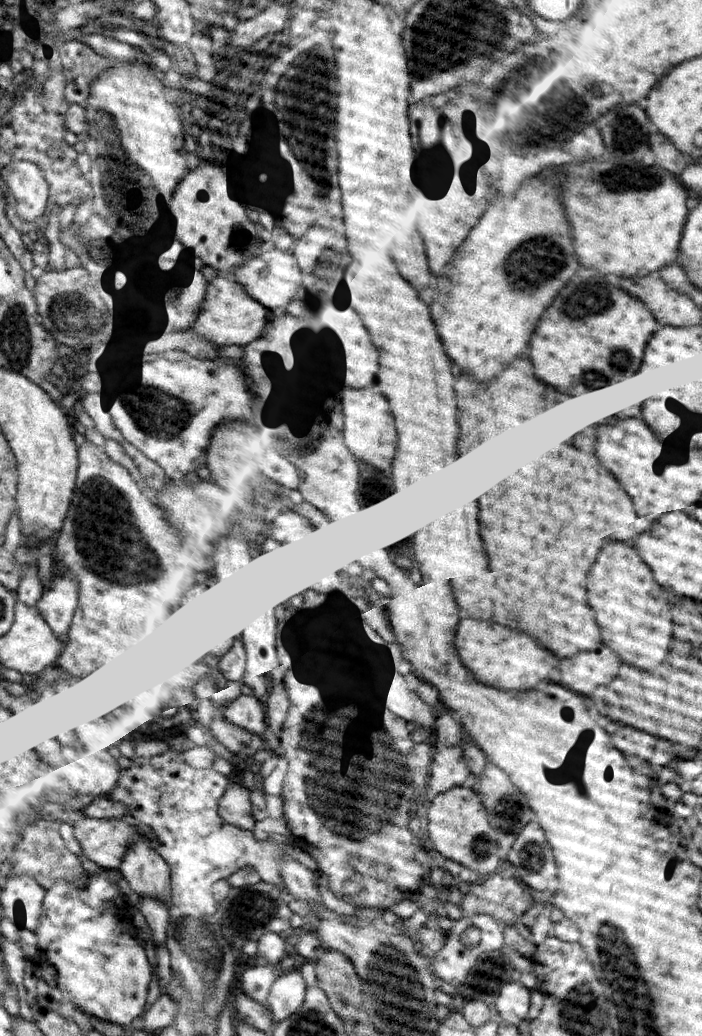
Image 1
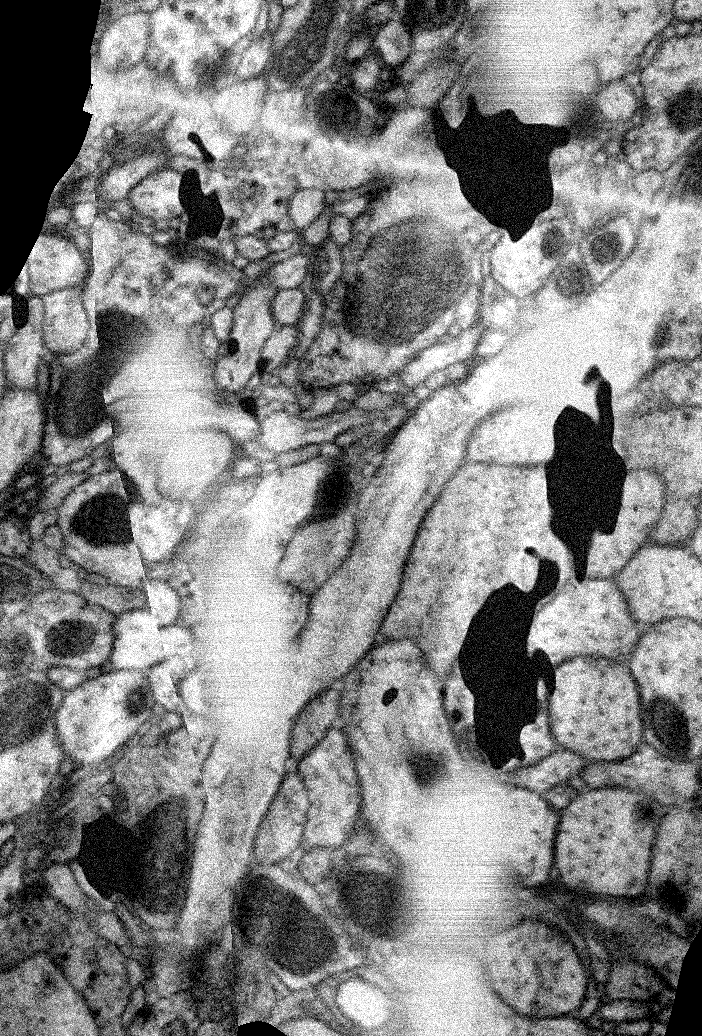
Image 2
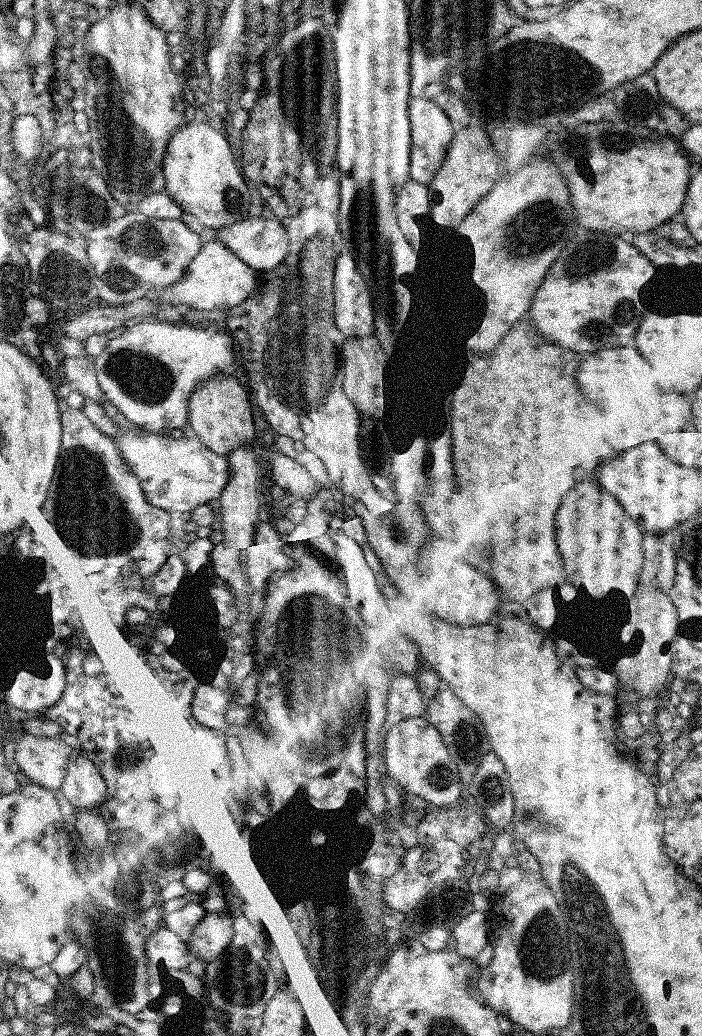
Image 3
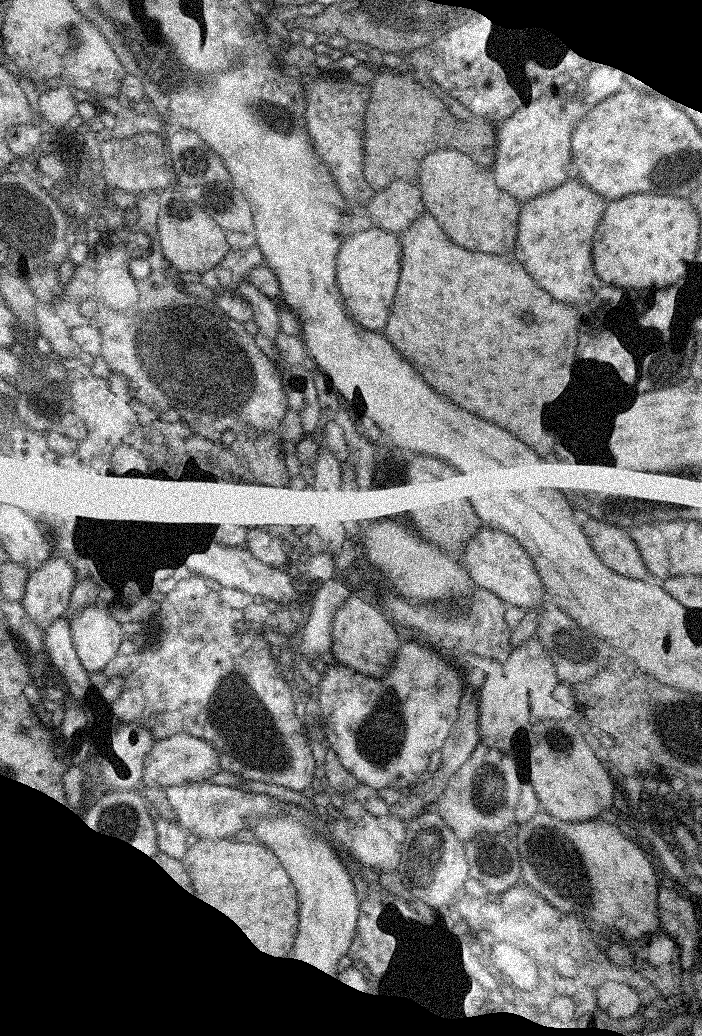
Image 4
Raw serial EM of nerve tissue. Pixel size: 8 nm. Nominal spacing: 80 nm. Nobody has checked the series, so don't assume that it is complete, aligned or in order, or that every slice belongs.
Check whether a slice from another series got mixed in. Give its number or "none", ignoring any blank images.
none

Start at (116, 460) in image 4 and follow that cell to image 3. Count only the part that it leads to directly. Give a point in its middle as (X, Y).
(208, 705)

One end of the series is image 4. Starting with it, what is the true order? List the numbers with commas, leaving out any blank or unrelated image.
4, 2, 1, 3

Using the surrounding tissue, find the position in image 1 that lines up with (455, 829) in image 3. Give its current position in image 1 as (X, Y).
(496, 898)

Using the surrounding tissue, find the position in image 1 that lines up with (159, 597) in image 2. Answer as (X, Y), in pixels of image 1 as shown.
(249, 330)

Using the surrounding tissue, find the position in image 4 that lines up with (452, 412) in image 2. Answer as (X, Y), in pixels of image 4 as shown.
(332, 338)

